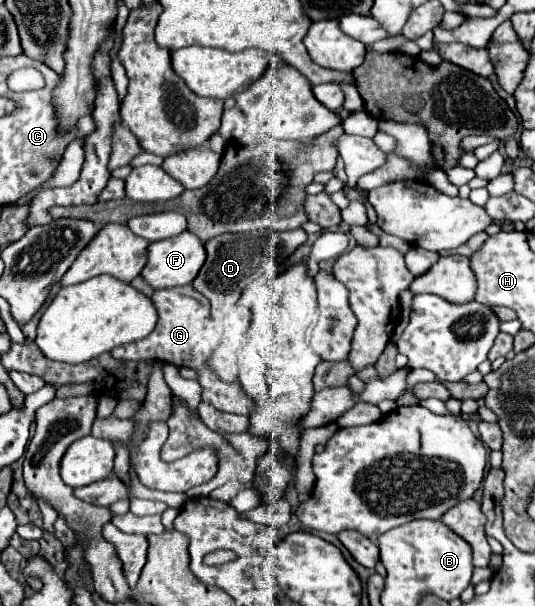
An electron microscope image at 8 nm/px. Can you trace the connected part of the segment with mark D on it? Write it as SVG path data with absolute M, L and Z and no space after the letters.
M289 230L281 234L221 234L211 240L207 240L205 250L207 250L207 262L199 270L193 288L199 290L207 300L211 302L211 316L221 318L221 314L233 306L243 288L259 276L259 268L263 260L273 260L277 266L285 262L289 254L293 254L295 248L299 248L305 242L307 234L303 230Z

